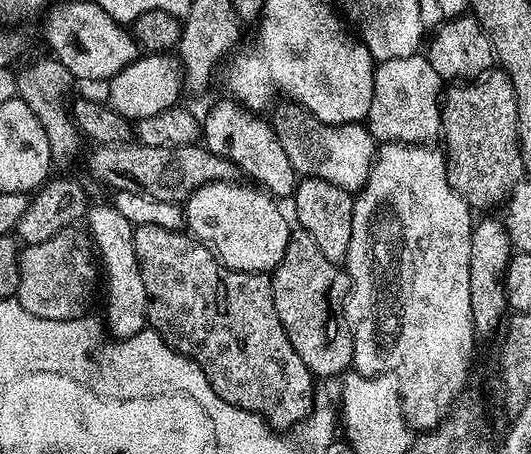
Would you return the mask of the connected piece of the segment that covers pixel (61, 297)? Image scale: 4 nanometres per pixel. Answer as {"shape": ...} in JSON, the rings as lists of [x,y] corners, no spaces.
{"shape":[[[85,231],[58,232],[43,244],[32,244],[21,249],[20,286],[16,297],[20,306],[36,318],[49,320],[75,320],[91,310],[90,299],[94,287],[100,284],[100,268],[92,251],[92,241]]]}

